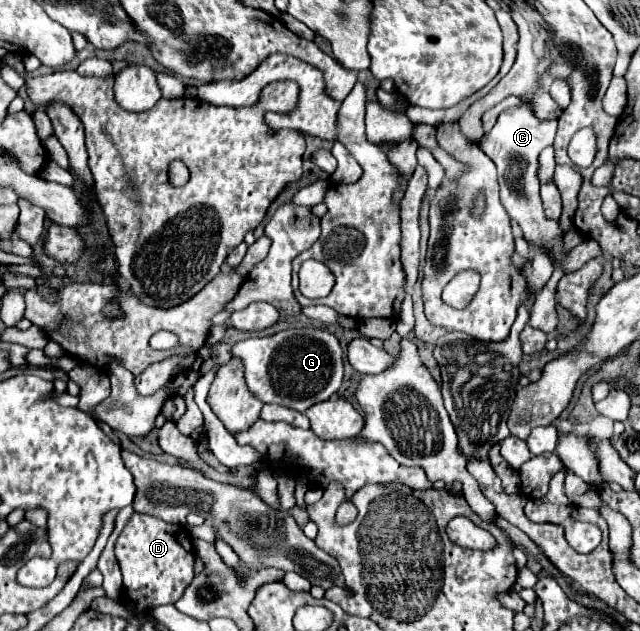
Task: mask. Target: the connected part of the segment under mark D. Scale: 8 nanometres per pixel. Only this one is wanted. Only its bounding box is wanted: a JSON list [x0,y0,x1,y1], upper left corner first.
[115,513,195,613]

